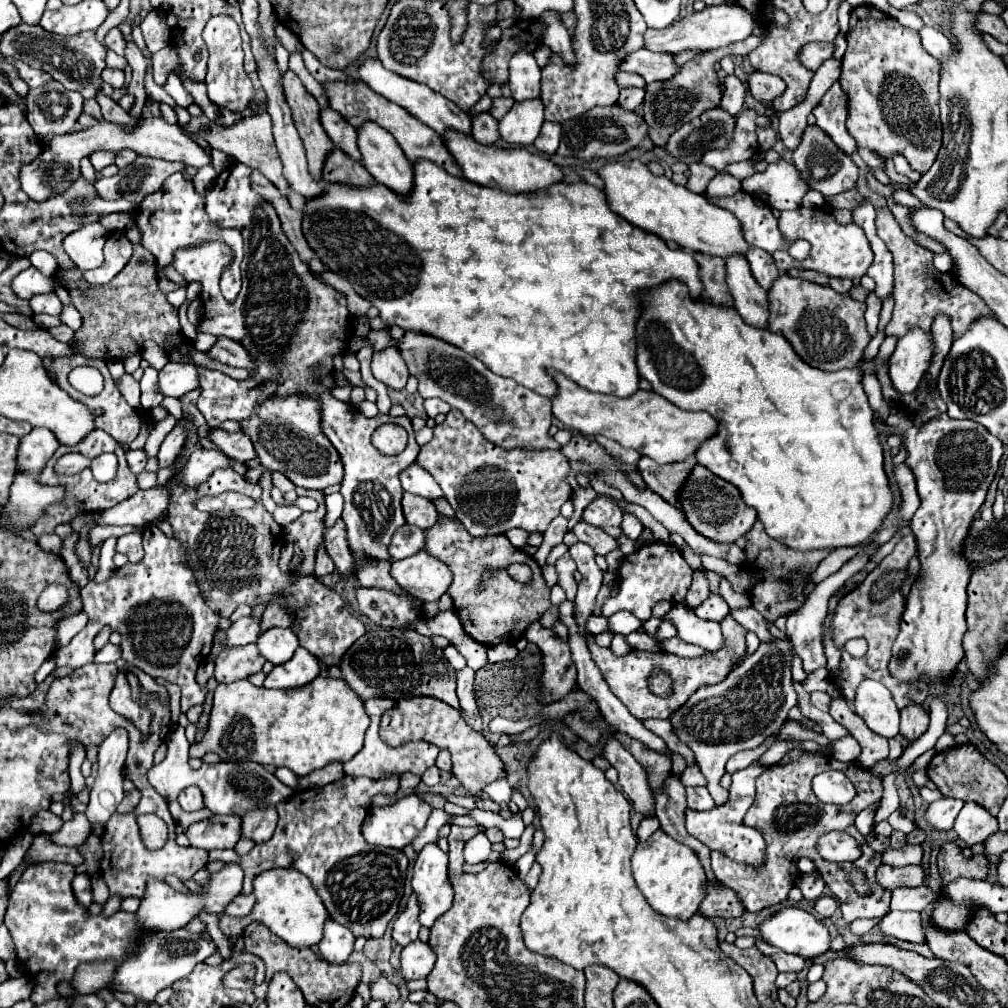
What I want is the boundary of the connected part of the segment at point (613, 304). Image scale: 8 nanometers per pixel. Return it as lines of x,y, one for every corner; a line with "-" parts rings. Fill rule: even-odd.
417,161
413,169
415,169
415,189
407,199
399,195
395,197
395,193
391,193
391,189
383,185
375,185
367,189
349,189
349,185
325,185
327,193
323,197
309,199
303,213
303,233
311,249
333,273
343,275
361,297
371,299
371,303
381,311
381,319
387,323
387,329
391,323
395,323
403,329
413,329
413,331
439,337
451,345
457,345
465,353
477,357
493,373
509,377
543,397
555,397
557,393
557,385
549,377
547,369
565,373
577,385
593,393
629,397
631,393
639,391
639,371
635,363
635,355
637,355
635,323
641,317
641,297
639,297
641,291
651,291
653,287
659,287
667,281
681,281
689,287
689,295
693,299
703,297
703,283
697,271
699,265
693,261
691,253
681,249
671,251
661,237
655,237
643,229
635,229
635,225
631,225
629,221
623,221
623,217
613,213
611,207
607,205
605,193
585,181
571,183
571,185
555,183
547,191
537,191
529,195
523,195
523,193
511,195
501,189
491,189
491,187
471,183
467,179
453,177
431,161

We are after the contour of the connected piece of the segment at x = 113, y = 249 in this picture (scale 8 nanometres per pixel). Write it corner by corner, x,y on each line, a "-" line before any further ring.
123,231
109,233
107,243
105,243
105,261
103,261
103,265
93,269
93,271
83,271
83,279
89,281
91,285
111,283
111,279
127,265
127,261
131,259
131,253
133,253
133,245
125,237

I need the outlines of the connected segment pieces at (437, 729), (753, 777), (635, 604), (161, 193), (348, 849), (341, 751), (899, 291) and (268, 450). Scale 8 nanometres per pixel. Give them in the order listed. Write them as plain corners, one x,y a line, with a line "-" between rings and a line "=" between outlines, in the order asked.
411,697
411,699
397,701
397,705
393,709
383,713
379,733
381,733
381,739
391,747
399,747
409,741
423,739
427,743
437,745
439,749
447,749
451,753
453,775
461,781
461,785
471,795
483,795
483,787
487,783
505,775
503,763
495,755
495,751
487,743
487,739
481,733
473,731
457,709
453,709
451,705
447,705
435,697
=
755,761
747,769
735,771
733,773
733,785
729,789
729,803
725,803
721,807
715,807
711,811
691,811
691,809
687,809
687,831
689,831
689,835
699,839
711,851
719,851
725,857
729,857
729,859
733,859
741,865
749,865
753,869
761,867
763,861
765,861
765,839
763,839
759,829
743,825
743,815
747,813
747,809
751,807
751,803
755,799
757,777
761,777
771,767
773,765
765,765
761,761
=
657,541
647,543
623,559
623,565
619,569
619,591
615,597
609,597
605,601
601,615
609,617
617,611
629,611
645,623
651,617
651,607
657,601
667,599
671,603
681,603
691,587
691,577
693,569
685,563
683,555
675,545
665,545
=
183,173
171,175
159,191
147,195
139,207
135,221
143,235
143,247
155,255
161,267
173,261
175,249
187,249
207,241
217,241
221,233
221,227
215,227
207,217
205,199
195,191
193,183
183,177
=
343,777
339,781
333,781
323,787
313,787
295,793
287,801
281,801
277,805
279,811
279,821
273,837
265,843
255,845
247,855
237,855
233,849
214,849
209,851
207,865
215,860
225,861
225,863
239,863
245,871
245,883
243,883
243,895
253,893
253,879
255,875
267,871
267,869
295,869
309,877
313,883
315,891
323,899
329,915
333,921
345,925
347,929
353,931
355,937
383,937
389,921
397,915
399,911
399,899
403,895
403,883
405,883
405,873
407,873
407,857
399,849
383,849
369,845
363,839
361,833
361,823
365,815
369,813
371,799
377,793
393,795
399,789
399,777
379,777
379,781
369,779
369,777
=
317,677
315,681
299,689
273,691
265,687
255,687
247,679
219,685
215,689
215,703
209,719
209,729
201,743
191,745
189,757
201,759
207,751
215,751
221,761
255,761
259,765
289,767
295,775
305,777
333,761
349,761
363,747
363,735
369,727
369,717
365,713
363,701
349,689
343,679
=
887,207
877,211
875,225
877,225
877,235
885,241
887,249
893,253
893,267
895,267
895,279
893,279
895,309
893,309
893,319
885,327
887,335
903,337
913,327
921,327
921,329
929,331
935,315
945,313
951,317
955,337
961,337
969,329
971,321
975,321
977,317
983,317
983,315
991,315
991,311
987,309
987,305
981,301
979,295
975,295
973,291
963,287
951,275
943,275
943,273
935,271
933,253
927,251
925,247
917,245
911,237
907,237
901,231
899,223
895,221
893,213
=
299,395
269,397
265,401
259,401
251,417
241,421
239,425
241,425
241,431
251,437
261,465
283,473
297,487
323,491
331,485
341,483
343,465
341,465
339,453
321,431
319,401
299,397

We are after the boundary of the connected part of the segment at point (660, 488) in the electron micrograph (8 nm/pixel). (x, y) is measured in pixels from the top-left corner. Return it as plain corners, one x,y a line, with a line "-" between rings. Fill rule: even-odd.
693,455
681,463
671,463
671,465
659,465
649,457
641,457
637,469
651,491
655,491
657,495
661,495
679,509
679,489
683,481
687,481
687,473
691,473
695,465
697,461

